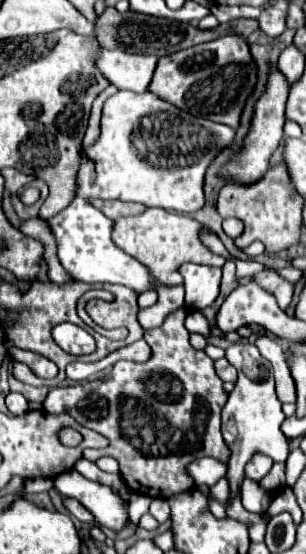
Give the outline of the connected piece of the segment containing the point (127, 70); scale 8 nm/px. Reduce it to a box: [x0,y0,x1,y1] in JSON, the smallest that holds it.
[94,45,156,93]

